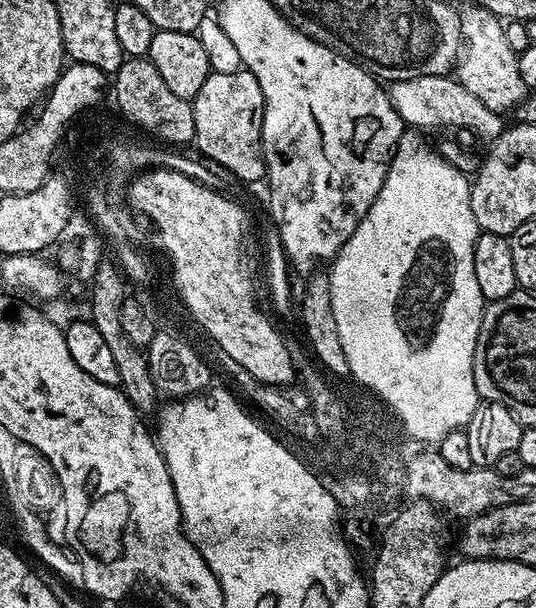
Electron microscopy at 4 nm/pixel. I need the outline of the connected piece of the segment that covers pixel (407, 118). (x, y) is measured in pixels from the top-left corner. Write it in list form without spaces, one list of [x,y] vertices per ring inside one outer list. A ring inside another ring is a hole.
[[[417,76],[413,80],[392,82],[389,86],[393,108],[408,127],[420,126],[431,130],[434,126],[469,128],[484,143],[490,144],[499,138],[505,129],[504,115],[493,112],[493,108],[481,104],[469,88],[465,88],[454,76]]]

